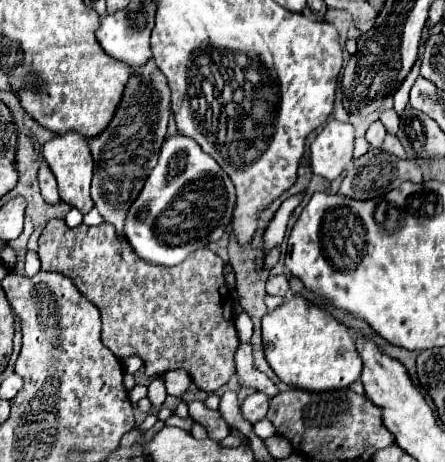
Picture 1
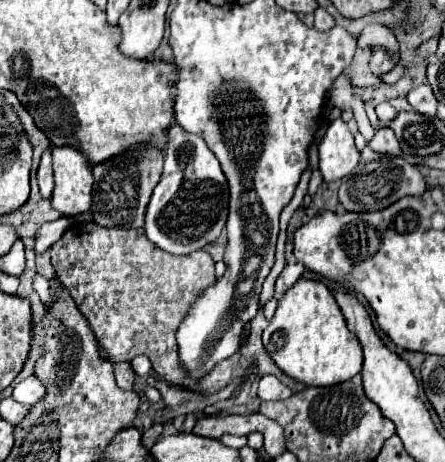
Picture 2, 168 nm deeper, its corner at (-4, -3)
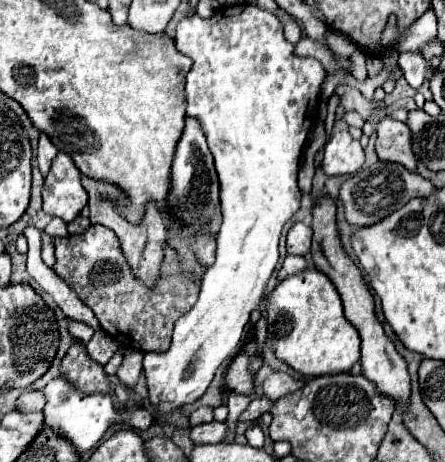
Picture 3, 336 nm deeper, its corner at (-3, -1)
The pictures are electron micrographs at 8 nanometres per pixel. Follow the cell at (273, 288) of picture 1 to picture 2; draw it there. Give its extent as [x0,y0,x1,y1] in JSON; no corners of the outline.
[276,262,304,296]

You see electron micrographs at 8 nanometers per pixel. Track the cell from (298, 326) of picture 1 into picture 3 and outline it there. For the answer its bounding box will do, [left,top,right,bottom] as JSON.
[267,268,361,376]

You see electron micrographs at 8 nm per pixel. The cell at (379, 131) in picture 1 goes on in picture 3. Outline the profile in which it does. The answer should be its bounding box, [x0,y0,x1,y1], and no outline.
[375,118,417,172]

